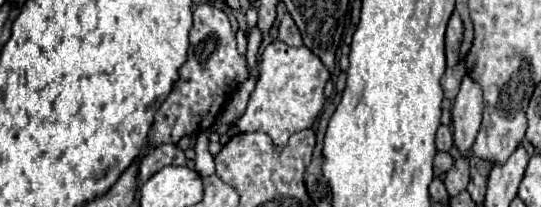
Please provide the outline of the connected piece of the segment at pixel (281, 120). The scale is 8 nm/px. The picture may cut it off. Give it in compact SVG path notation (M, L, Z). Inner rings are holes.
M276 40L268 44L262 54L256 90L252 92L248 108L236 126L240 132L266 132L272 138L274 148L280 152L292 134L312 128L324 106L324 86L328 80L328 68L312 50L306 46L292 48Z

